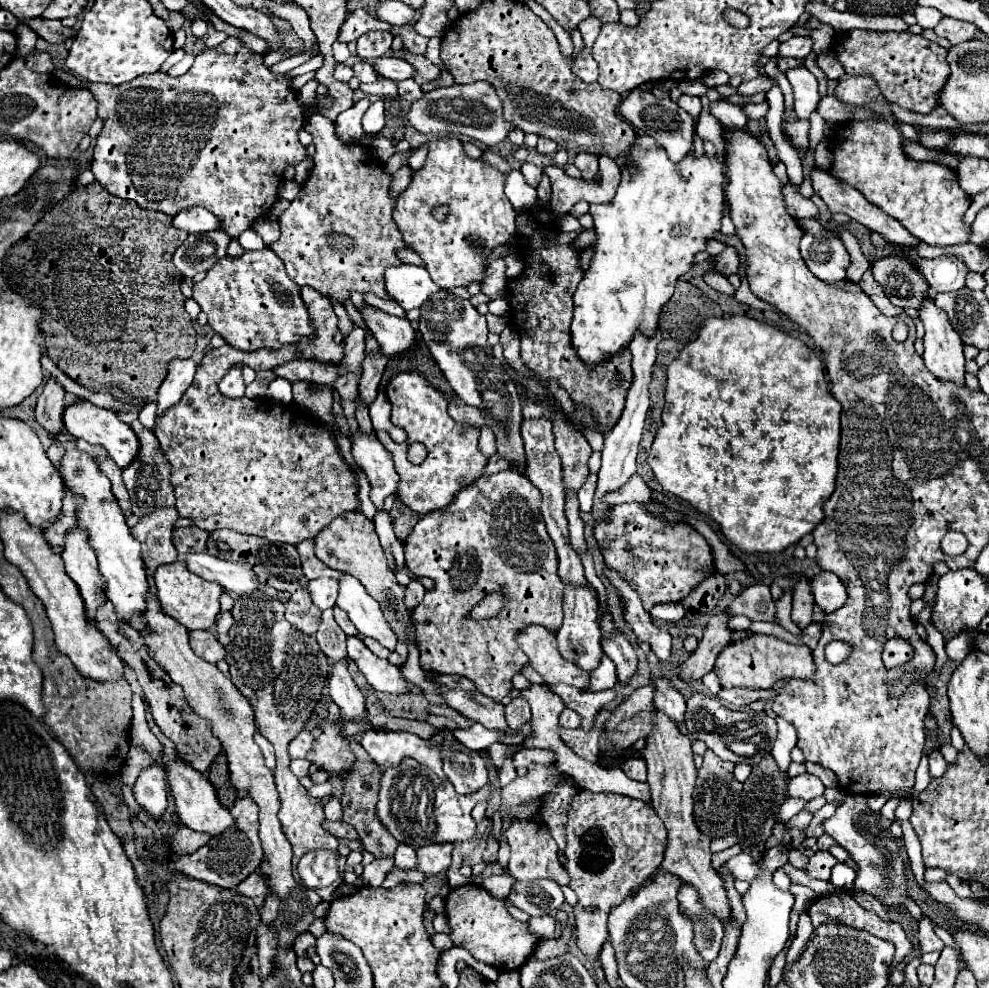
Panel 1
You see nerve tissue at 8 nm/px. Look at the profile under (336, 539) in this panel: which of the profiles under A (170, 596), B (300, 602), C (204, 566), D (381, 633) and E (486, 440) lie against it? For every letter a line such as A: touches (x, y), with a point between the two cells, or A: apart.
A: apart
B: apart
C: apart
D: touches (375, 600)
E: apart

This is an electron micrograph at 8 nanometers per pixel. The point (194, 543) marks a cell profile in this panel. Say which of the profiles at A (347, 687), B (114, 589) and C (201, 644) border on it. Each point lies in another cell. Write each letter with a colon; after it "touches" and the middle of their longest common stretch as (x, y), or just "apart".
A: apart
B: apart
C: apart

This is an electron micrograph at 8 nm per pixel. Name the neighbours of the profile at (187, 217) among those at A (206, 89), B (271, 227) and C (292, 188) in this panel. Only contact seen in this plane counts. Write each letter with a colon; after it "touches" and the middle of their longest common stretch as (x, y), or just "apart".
A: touches (205, 208)
B: apart
C: apart

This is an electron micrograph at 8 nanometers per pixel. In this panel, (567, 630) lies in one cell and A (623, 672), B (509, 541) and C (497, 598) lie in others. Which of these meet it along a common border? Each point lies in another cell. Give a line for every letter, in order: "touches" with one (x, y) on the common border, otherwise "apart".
A: touches (601, 646)
B: touches (562, 607)
C: apart

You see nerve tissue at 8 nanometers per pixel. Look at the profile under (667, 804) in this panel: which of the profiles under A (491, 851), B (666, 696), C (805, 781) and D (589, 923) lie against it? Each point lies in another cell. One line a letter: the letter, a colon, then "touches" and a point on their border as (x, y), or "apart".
A: apart
B: touches (668, 717)
C: apart
D: touches (665, 830)

